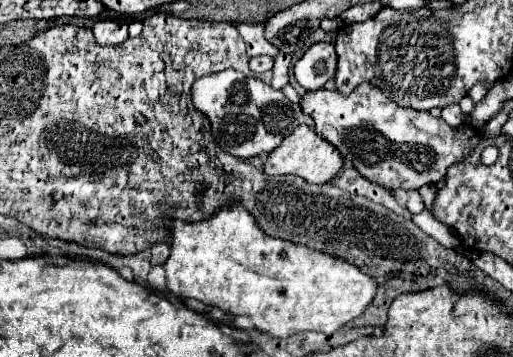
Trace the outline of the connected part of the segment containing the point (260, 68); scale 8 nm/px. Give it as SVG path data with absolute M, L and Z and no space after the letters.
M258 55L258 57L252 57L250 59L250 69L254 73L264 73L264 71L270 71L274 65L274 59L268 57L268 55Z

